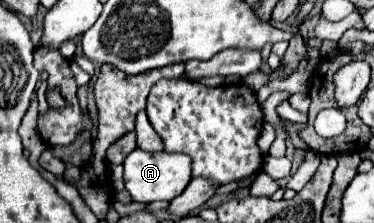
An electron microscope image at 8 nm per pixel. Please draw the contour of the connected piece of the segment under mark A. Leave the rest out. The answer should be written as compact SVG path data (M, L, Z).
M134 149L124 159L124 185L134 201L152 203L152 201L170 201L178 197L186 185L190 183L190 157L182 153L146 153L142 149Z

